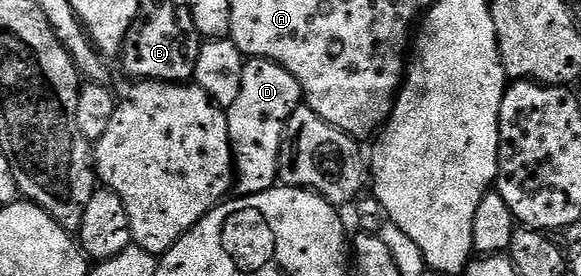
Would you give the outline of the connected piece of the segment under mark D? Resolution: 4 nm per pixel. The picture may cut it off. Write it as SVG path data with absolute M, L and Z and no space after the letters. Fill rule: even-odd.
M249 59L244 66L239 97L227 108L229 144L233 150L233 173L238 196L263 193L278 182L277 166L285 122L303 103L299 81L295 81L287 69L270 59Z

